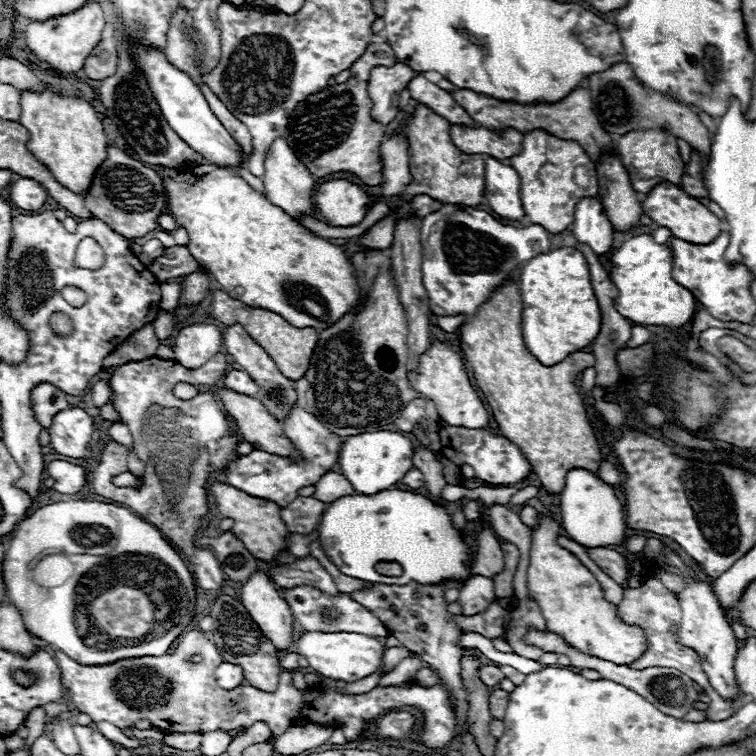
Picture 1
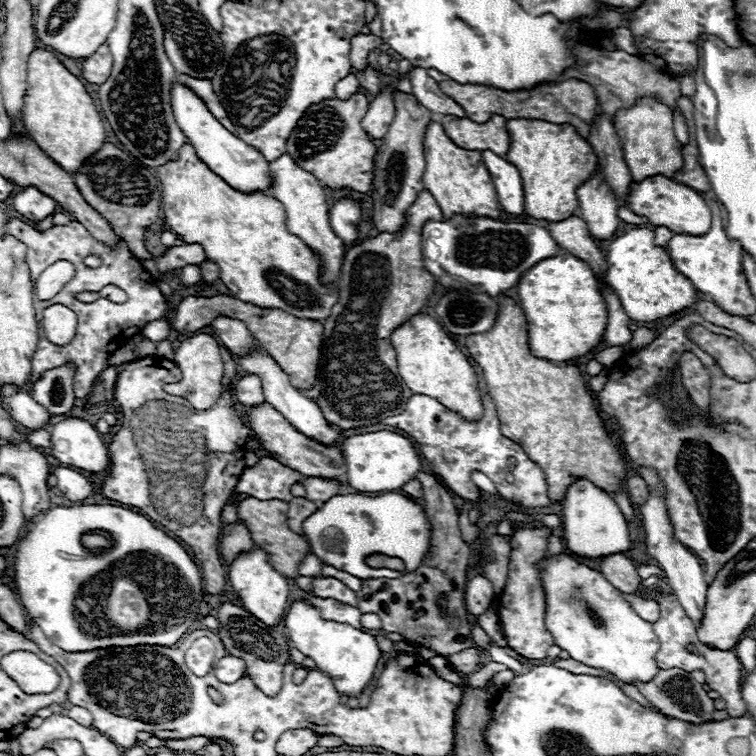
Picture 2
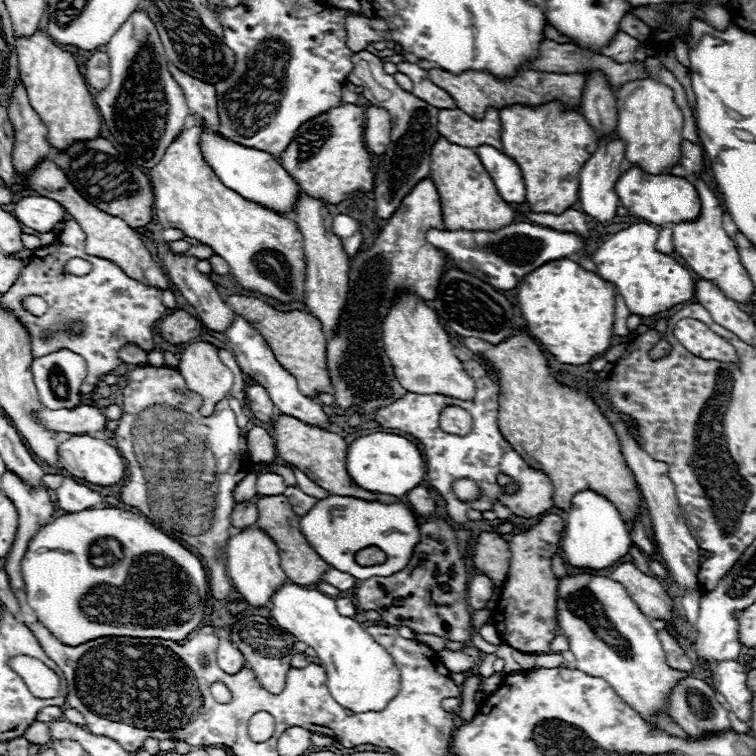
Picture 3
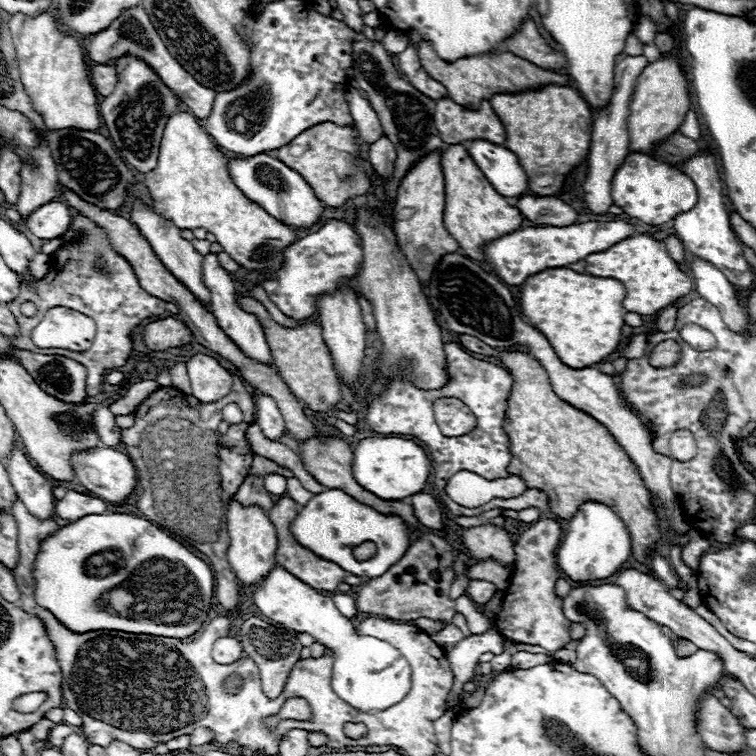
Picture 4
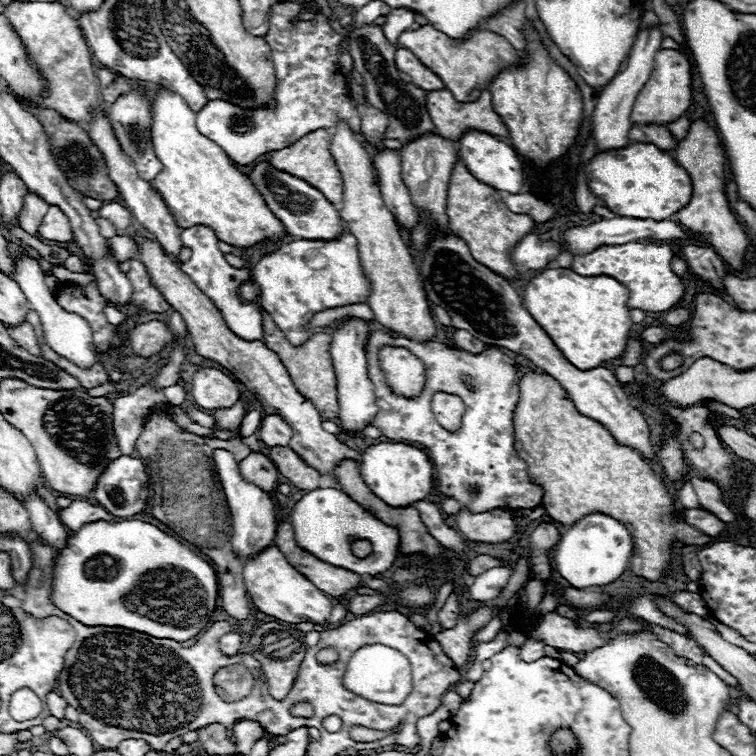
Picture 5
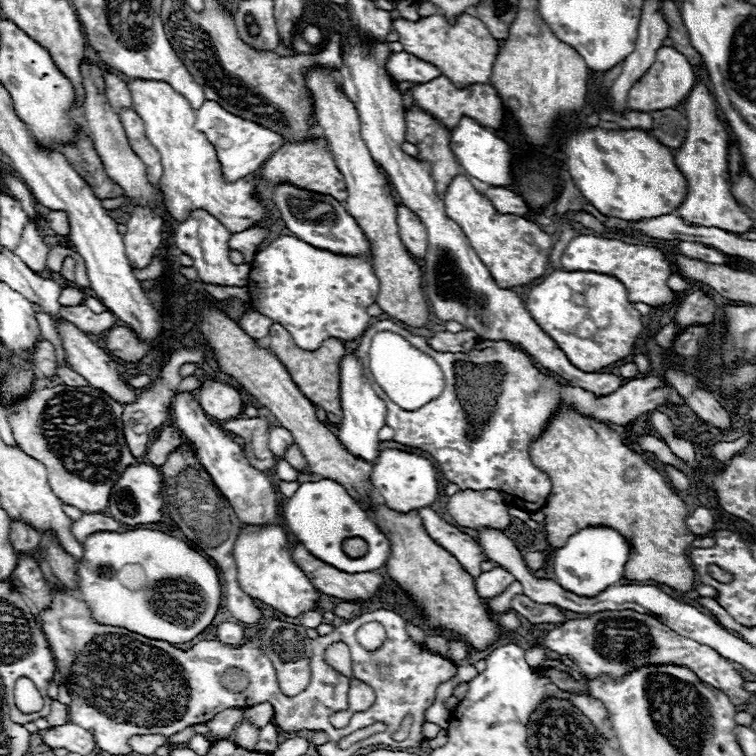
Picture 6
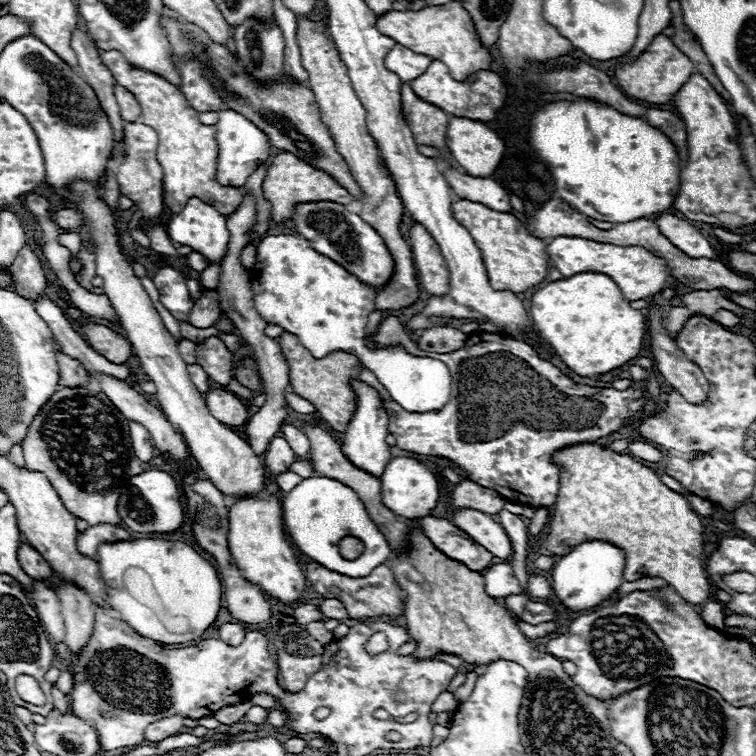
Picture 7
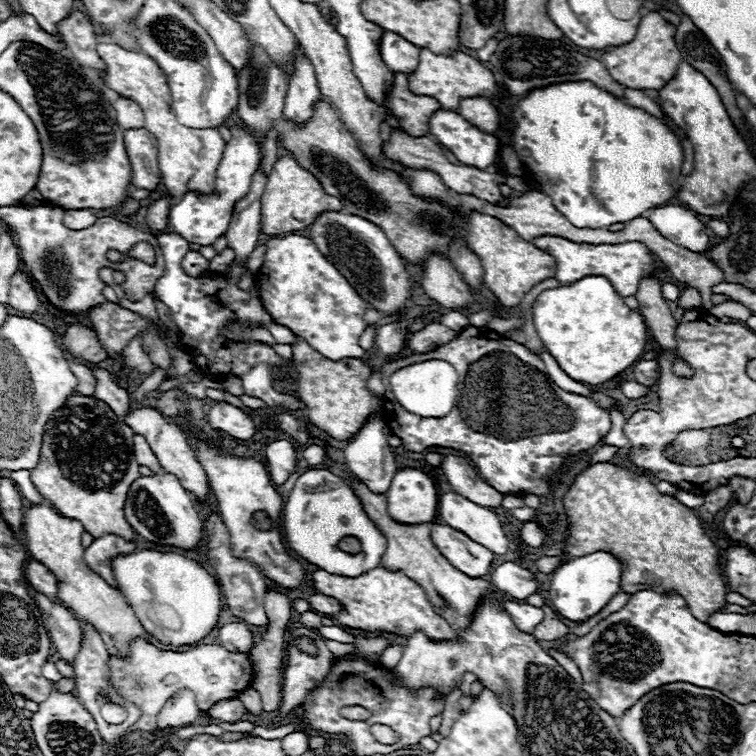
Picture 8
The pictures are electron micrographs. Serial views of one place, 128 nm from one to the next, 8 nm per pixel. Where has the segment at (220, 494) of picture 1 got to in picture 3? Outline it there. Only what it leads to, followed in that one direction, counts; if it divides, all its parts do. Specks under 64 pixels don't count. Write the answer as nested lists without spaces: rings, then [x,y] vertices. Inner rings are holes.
[[[266,496],[266,498],[260,498],[256,502],[258,510],[260,510],[260,516],[256,520],[256,524],[266,530],[270,534],[270,538],[276,542],[276,546],[280,548],[280,568],[284,570],[284,574],[296,582],[296,584],[304,584],[304,586],[310,586],[310,584],[320,584],[324,582],[322,576],[332,568],[330,564],[326,564],[316,552],[314,548],[304,540],[300,528],[298,528],[298,516],[292,512],[292,506],[288,502],[286,496]]]

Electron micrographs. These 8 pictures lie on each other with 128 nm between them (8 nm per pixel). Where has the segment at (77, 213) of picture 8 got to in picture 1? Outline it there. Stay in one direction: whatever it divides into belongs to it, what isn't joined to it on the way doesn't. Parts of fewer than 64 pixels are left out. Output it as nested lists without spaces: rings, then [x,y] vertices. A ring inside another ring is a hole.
[[[20,178],[10,186],[10,200],[16,208],[22,210],[42,210],[42,206],[46,204],[48,192],[34,180],[30,178]]]

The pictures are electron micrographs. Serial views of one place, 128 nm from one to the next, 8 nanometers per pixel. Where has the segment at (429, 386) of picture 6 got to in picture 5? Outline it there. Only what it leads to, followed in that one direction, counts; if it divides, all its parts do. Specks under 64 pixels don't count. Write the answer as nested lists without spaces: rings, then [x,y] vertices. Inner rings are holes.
[[[382,346],[378,352],[378,362],[388,388],[396,396],[416,398],[422,394],[426,384],[426,368],[424,362],[408,348]]]

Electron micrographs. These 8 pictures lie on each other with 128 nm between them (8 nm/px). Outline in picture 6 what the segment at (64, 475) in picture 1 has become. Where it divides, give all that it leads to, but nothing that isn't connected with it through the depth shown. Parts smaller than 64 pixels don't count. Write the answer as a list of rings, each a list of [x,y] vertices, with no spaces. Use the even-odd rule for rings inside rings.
[[[82,514],[82,518],[72,524],[72,534],[80,544],[94,532],[120,532],[120,530],[122,526],[114,518],[104,514]]]

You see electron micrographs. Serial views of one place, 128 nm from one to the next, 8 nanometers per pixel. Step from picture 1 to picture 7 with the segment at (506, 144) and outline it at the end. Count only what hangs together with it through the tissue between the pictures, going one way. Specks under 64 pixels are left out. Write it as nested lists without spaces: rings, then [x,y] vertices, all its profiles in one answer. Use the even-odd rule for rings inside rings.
[[[432,60],[428,70],[422,76],[410,80],[410,86],[416,92],[416,96],[420,96],[422,100],[426,100],[430,104],[436,104],[444,112],[454,114],[454,116],[464,116],[470,120],[482,120],[482,122],[490,122],[496,118],[496,112],[504,106],[506,94],[508,94],[504,80],[496,72],[478,70],[476,74],[470,74],[466,80],[456,82],[450,76],[446,64],[440,60]]]

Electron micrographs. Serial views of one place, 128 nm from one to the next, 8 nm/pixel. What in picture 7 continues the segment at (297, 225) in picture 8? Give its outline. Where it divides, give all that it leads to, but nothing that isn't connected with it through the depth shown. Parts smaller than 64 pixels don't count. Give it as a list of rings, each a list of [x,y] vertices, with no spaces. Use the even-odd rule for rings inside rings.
[[[290,152],[278,154],[272,160],[272,164],[268,168],[268,174],[266,174],[266,180],[264,180],[264,198],[272,204],[272,222],[276,222],[276,224],[292,220],[294,208],[298,204],[304,204],[304,202],[326,200],[326,202],[336,202],[336,204],[344,204],[344,206],[352,202],[352,196],[342,186],[338,186],[328,174],[308,166],[306,162],[298,160]]]

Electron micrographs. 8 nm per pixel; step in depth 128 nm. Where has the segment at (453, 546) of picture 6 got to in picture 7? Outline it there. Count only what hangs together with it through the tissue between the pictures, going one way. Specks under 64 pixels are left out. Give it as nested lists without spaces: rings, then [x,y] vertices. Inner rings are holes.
[[[424,516],[418,518],[418,524],[422,528],[422,534],[448,558],[454,558],[456,562],[464,564],[468,570],[482,572],[490,566],[490,560],[494,558],[488,550],[484,550],[480,544],[472,542],[466,532],[456,528],[450,520]]]

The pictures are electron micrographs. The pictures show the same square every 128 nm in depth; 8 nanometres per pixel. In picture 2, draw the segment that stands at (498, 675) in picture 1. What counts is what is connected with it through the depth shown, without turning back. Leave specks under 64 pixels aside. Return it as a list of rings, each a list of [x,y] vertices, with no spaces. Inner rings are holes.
[[[490,662],[490,664],[486,664],[484,668],[480,668],[478,672],[470,674],[470,676],[468,676],[468,680],[466,680],[466,683],[468,686],[472,686],[472,688],[486,688],[486,684],[490,682],[490,678],[492,678],[496,672],[500,672],[500,670],[506,669],[508,668],[504,664]]]

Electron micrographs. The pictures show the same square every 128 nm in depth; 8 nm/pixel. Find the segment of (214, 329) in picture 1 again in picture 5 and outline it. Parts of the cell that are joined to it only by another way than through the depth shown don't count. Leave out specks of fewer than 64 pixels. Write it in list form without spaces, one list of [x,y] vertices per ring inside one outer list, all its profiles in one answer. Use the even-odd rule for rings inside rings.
[[[200,368],[192,378],[192,400],[202,410],[232,408],[238,398],[236,384],[216,368]]]

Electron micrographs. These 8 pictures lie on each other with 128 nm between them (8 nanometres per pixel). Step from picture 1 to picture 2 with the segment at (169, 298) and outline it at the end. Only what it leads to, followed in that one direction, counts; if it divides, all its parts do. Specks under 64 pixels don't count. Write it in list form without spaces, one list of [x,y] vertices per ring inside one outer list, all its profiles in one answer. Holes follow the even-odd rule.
[[[190,264],[190,266],[186,266],[186,270],[182,270],[182,278],[184,278],[184,282],[188,282],[188,284],[196,284],[196,282],[202,278],[202,274],[200,274],[200,264]],[[168,314],[166,318],[162,318],[160,322],[150,322],[150,324],[142,330],[142,334],[144,334],[148,340],[152,340],[154,344],[166,340],[166,338],[168,338],[168,332],[170,332],[170,314]]]

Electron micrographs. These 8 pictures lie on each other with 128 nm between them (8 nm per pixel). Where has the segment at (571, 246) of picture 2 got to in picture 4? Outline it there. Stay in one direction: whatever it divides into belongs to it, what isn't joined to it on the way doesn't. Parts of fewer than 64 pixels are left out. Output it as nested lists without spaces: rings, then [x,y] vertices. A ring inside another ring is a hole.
[[[520,196],[512,206],[516,206],[528,220],[546,226],[568,226],[578,218],[578,214],[560,198]]]

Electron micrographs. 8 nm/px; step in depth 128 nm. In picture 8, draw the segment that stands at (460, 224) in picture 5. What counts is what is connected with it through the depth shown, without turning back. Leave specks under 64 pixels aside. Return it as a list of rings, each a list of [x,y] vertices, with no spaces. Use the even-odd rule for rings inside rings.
[[[474,212],[470,216],[470,230],[468,230],[468,248],[480,258],[484,270],[484,286],[496,296],[496,300],[504,308],[514,308],[520,304],[524,294],[532,290],[532,286],[540,284],[542,280],[556,276],[556,262],[550,254],[542,252],[534,244],[522,240],[512,228],[504,226],[494,216]]]

